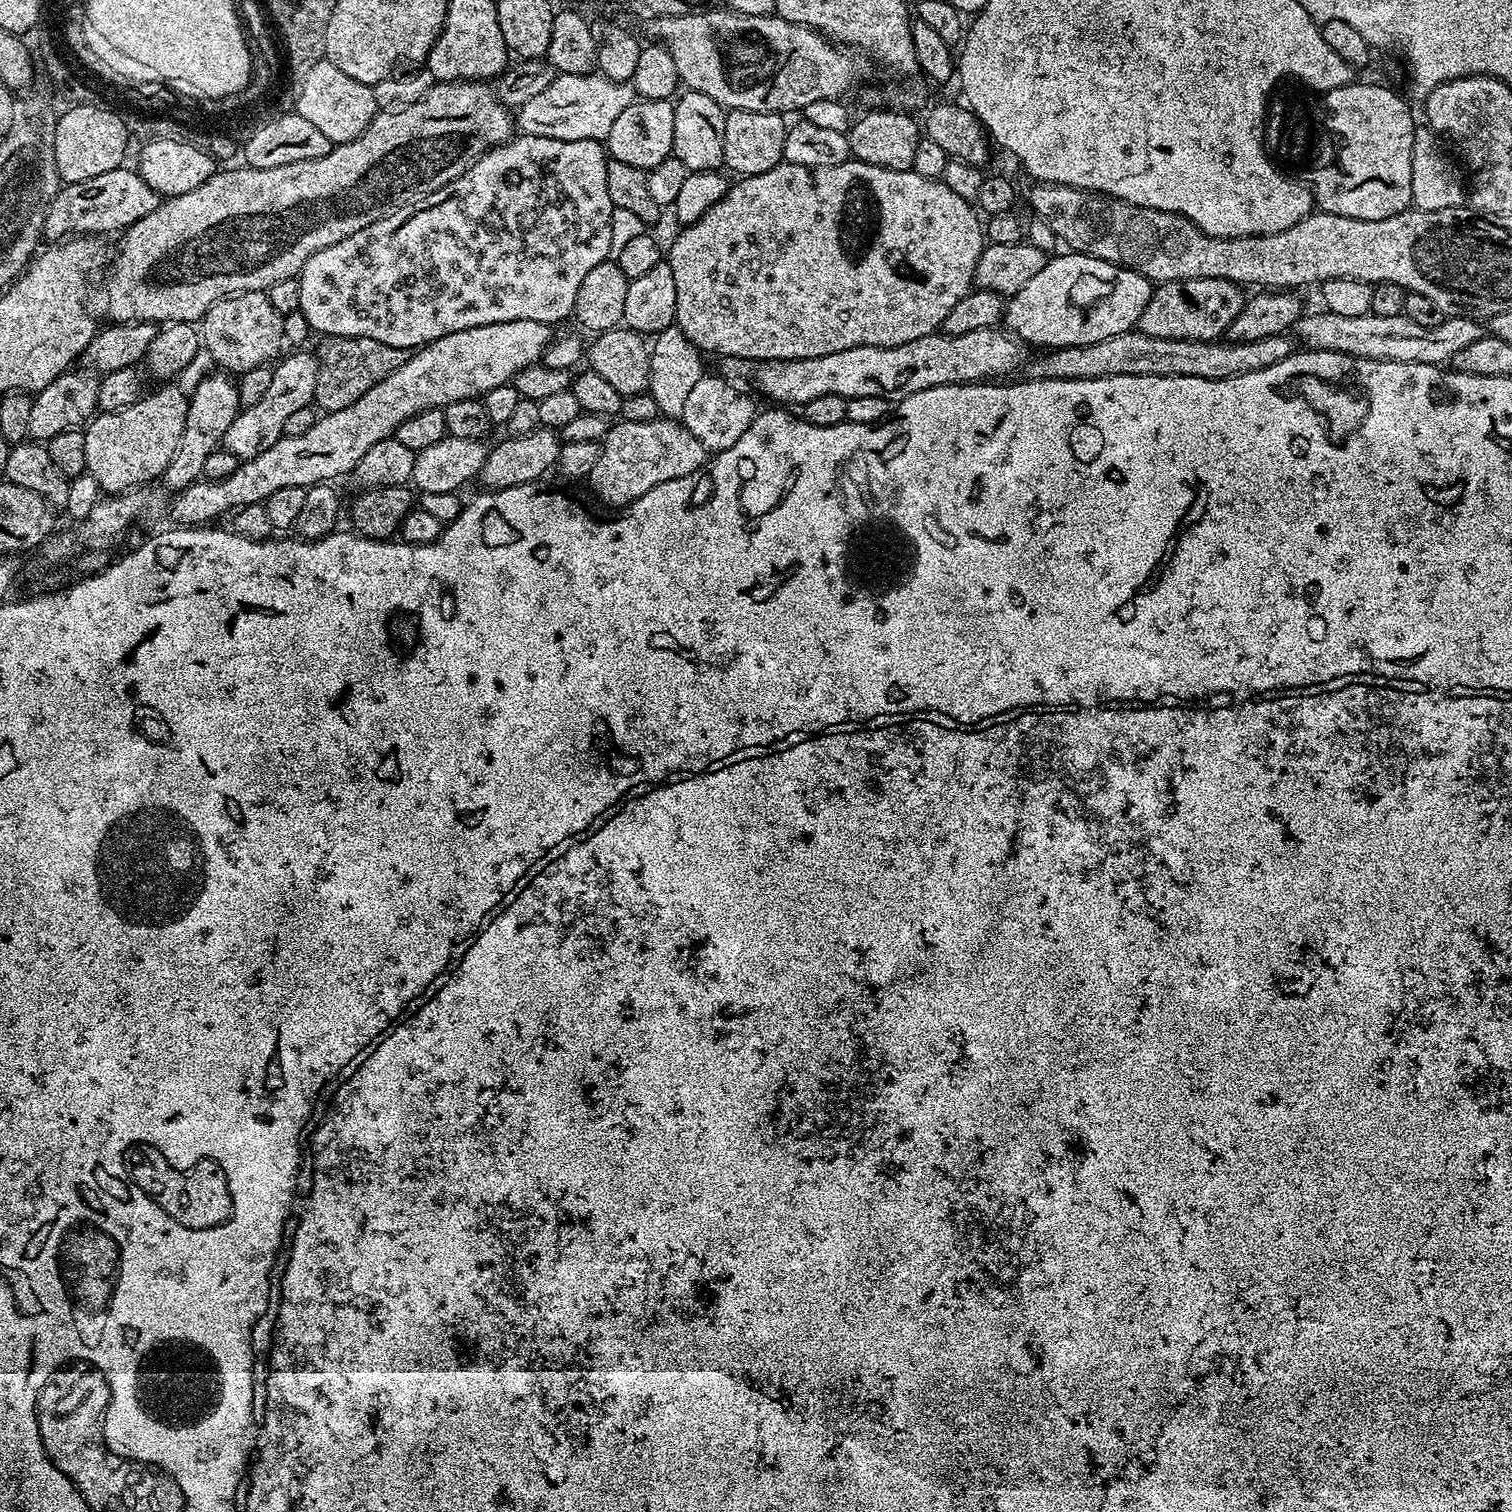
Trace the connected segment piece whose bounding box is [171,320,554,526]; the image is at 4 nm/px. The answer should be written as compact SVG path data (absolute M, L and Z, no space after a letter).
M519 320L458 330L417 348L404 365L382 378L345 409L324 412L306 434L283 435L268 450L240 462L237 469L221 480L201 478L171 497L175 523L200 526L211 516L231 514L237 508L263 504L282 486L310 488L314 484L336 482L339 476L355 473L358 462L374 442L395 437L398 426L414 414L443 408L450 402L482 398L494 386L511 384L520 371L541 363L554 339L551 324Z

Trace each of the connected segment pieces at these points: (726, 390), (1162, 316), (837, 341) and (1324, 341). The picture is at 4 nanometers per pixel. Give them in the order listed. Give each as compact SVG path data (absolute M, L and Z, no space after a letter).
M706 374L694 384L686 398L681 423L709 453L715 454L734 446L758 415L753 400L738 388L741 387L718 374Z
M1190 278L1156 284L1146 310L1142 310L1138 330L1150 338L1219 340L1227 333L1230 322L1238 318L1245 299L1241 285L1222 278Z
M853 158L838 166L818 166L817 168L781 162L778 166L766 170L766 174L746 176L735 182L737 184L733 183L726 195L718 202L714 202L714 206L710 206L710 210L706 210L706 214L702 214L702 218L698 218L692 224L683 225L679 229L681 232L677 234L676 241L669 248L667 245L666 248L666 262L670 266L670 270L674 270L674 286L678 290L675 327L680 328L682 334L686 334L686 338L690 338L692 344L700 349L701 353L716 352L717 357L737 356L747 360L797 360L798 358L822 358L822 354L835 354L837 350L850 350L850 346L902 346L906 342L914 342L914 338L926 338L939 333L943 329L950 310L954 310L954 306L958 306L958 302L962 302L962 298L973 291L976 267L980 261L980 255L986 247L986 228L982 220L979 220L981 217L978 215L973 201L954 194L954 190L950 190L950 186L946 186L943 179L922 178L922 174L911 170L886 170L882 166L870 166L866 162Z
M1327 310L1309 311L1295 324L1297 337L1305 340L1309 349L1317 352L1341 352L1362 358L1375 360L1393 360L1394 362L1414 362L1415 364L1443 365L1451 361L1458 350L1470 346L1482 334L1482 328L1475 324L1475 319L1464 314L1452 314L1438 326L1418 326L1405 316L1382 318L1371 314L1362 318L1345 318Z

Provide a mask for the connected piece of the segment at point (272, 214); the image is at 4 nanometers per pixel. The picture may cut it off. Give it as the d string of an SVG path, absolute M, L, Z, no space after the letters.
M446 80L433 84L432 88L418 102L414 102L405 108L395 110L380 110L366 126L364 133L345 144L332 147L326 158L310 158L302 162L290 162L286 166L270 166L270 170L258 170L247 166L232 168L229 172L218 170L198 190L190 190L190 194L178 194L161 199L160 205L146 218L138 218L130 227L124 229L119 237L120 249L116 257L111 257L108 272L108 320L121 324L133 324L134 322L151 322L157 326L165 324L190 324L203 321L206 310L214 306L223 296L235 296L237 292L263 292L274 282L282 282L282 278L291 276L299 277L300 271L306 266L306 262L318 250L326 250L326 246L334 246L334 242L342 242L342 238L348 238L358 230L370 226L370 222L378 222L386 214L390 214L395 208L401 208L407 204L413 204L426 194L434 194L442 186L446 186L454 178L466 174L466 170L479 156L483 156L490 148L496 148L505 140L511 140L514 136L514 116L509 109L497 98L493 85L479 80Z

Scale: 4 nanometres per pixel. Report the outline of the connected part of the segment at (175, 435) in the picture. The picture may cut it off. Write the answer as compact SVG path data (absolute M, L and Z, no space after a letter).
M175 383L156 386L152 393L141 395L130 406L113 412L100 412L87 421L85 436L85 466L87 472L98 478L101 493L119 494L139 489L139 484L159 481L174 450L178 450L178 438L182 438L189 393Z

